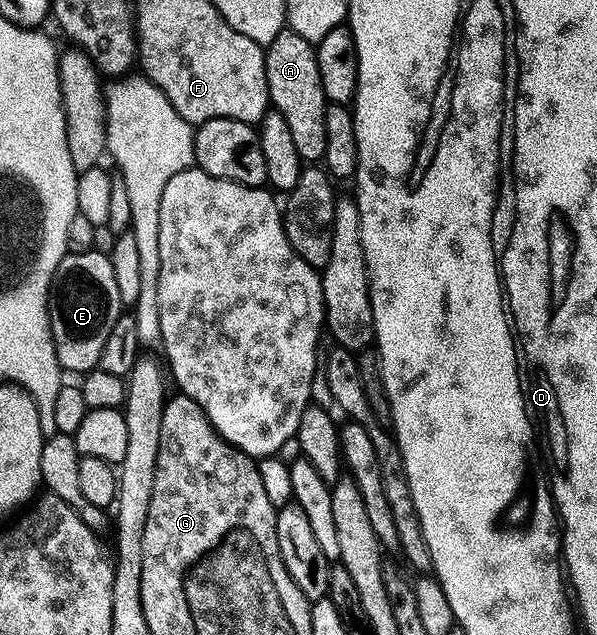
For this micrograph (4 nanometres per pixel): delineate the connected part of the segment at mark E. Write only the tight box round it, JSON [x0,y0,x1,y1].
[50,249,124,373]

